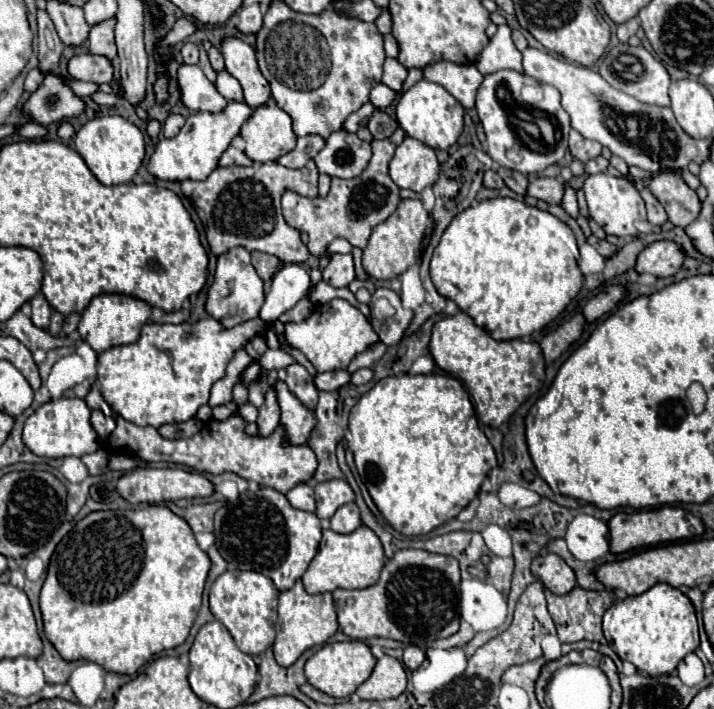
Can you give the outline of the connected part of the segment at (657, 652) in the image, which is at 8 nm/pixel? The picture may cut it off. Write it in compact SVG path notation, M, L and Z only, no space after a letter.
M654 584L640 596L612 604L602 617L604 637L620 656L648 676L670 674L686 654L698 648L698 622L694 606L678 588Z

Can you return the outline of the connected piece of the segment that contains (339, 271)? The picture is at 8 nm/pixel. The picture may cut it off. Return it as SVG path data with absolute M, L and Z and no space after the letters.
M332 254L328 266L322 272L324 282L328 282L334 288L348 286L356 276L354 276L354 262L350 254Z

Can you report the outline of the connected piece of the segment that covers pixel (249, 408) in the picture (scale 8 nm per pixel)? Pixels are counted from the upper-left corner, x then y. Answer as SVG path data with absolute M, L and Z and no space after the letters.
M244 402L242 406L238 406L236 408L236 414L244 420L244 422L256 422L256 416L258 416L258 408L256 406L252 406L250 402Z

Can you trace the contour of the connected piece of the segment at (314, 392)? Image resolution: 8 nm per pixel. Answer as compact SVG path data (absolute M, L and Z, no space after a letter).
M298 362L290 364L286 368L288 376L286 376L286 384L290 388L290 392L294 392L304 406L308 408L316 408L316 400L318 400L318 388L314 384L314 376Z

